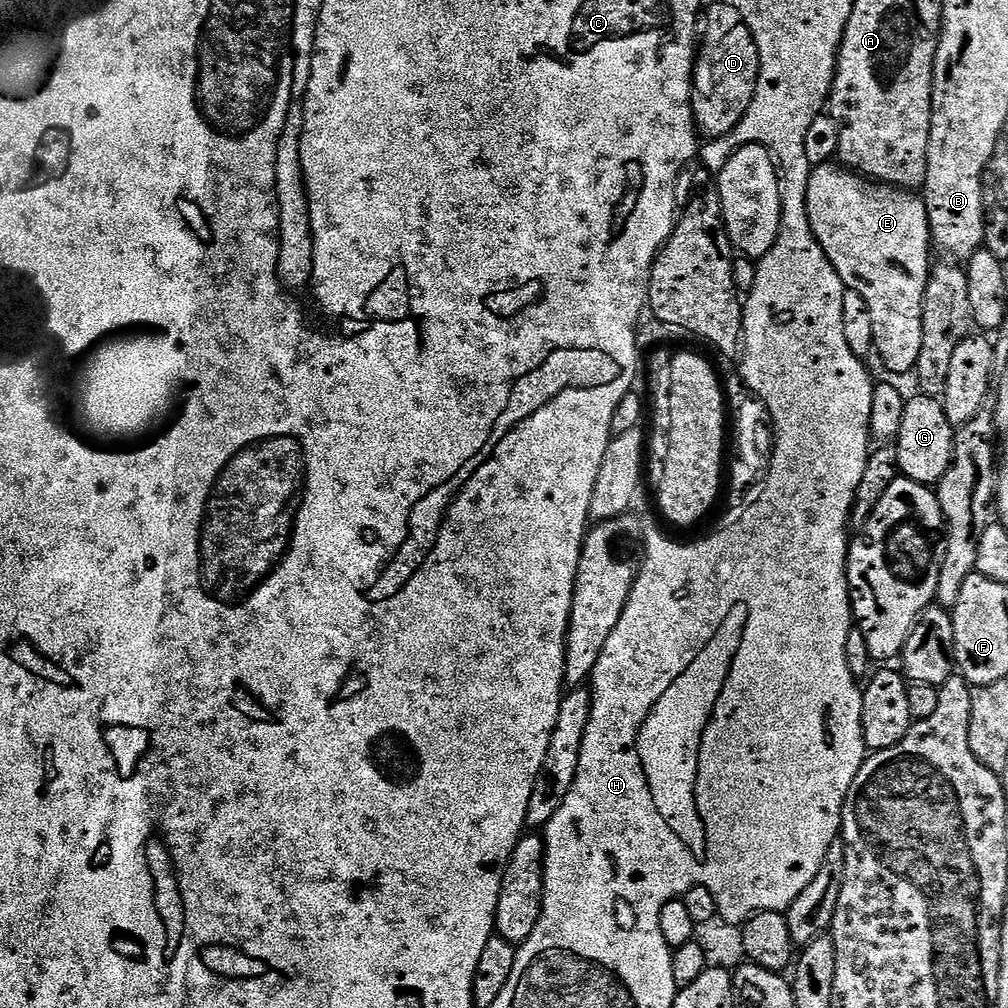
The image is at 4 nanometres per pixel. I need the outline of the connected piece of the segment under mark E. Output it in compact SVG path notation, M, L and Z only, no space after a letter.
M829 162L813 167L806 190L806 210L810 226L834 270L842 278L845 289L862 294L870 306L874 322L875 355L880 356L884 368L896 376L904 376L915 369L922 350L922 310L930 275L928 251L934 241L928 225L928 211L923 199L915 191L873 182L839 163Z

